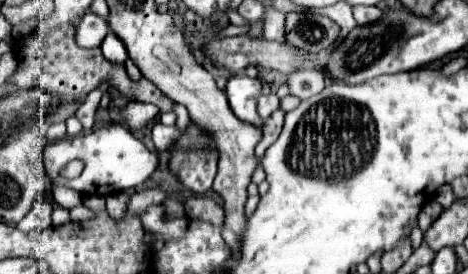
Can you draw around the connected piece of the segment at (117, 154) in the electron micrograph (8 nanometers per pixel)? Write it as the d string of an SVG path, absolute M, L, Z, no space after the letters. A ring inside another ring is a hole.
M109 124L99 130L93 130L91 134L61 138L57 142L47 142L47 146L43 150L43 162L45 162L49 178L55 184L73 188L77 192L83 192L85 196L89 196L89 194L109 196L115 192L131 190L131 188L139 186L143 180L147 180L153 174L153 170L157 168L157 156L153 152L149 152L143 146L143 142L139 142L121 124ZM75 158L81 158L85 162L85 170L79 178L67 180L61 176L61 170Z

